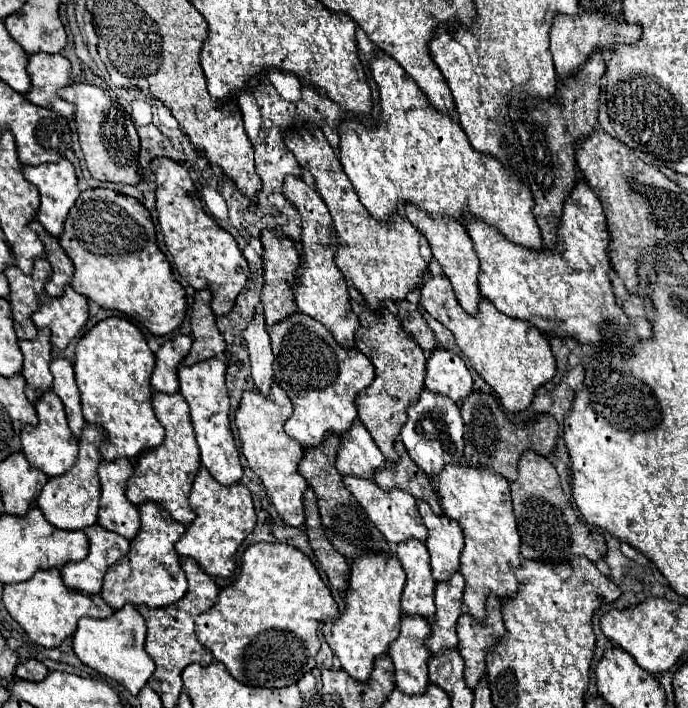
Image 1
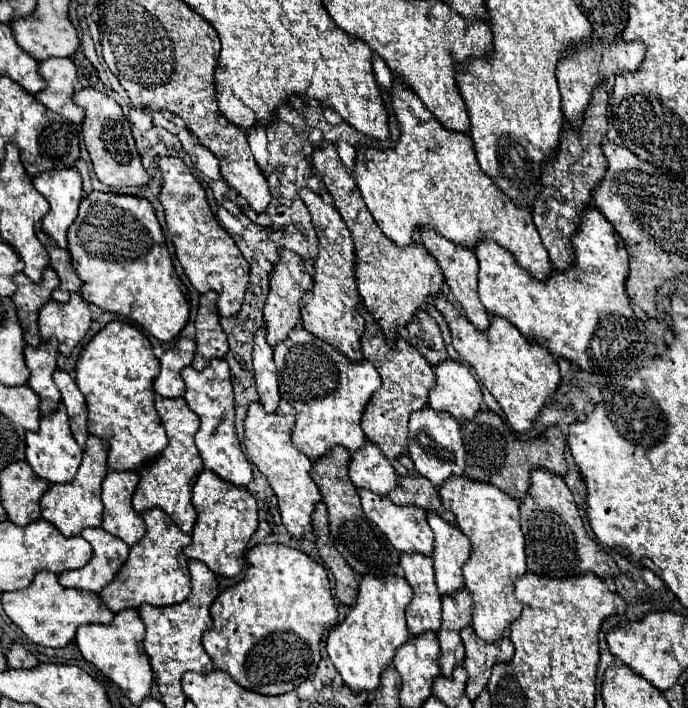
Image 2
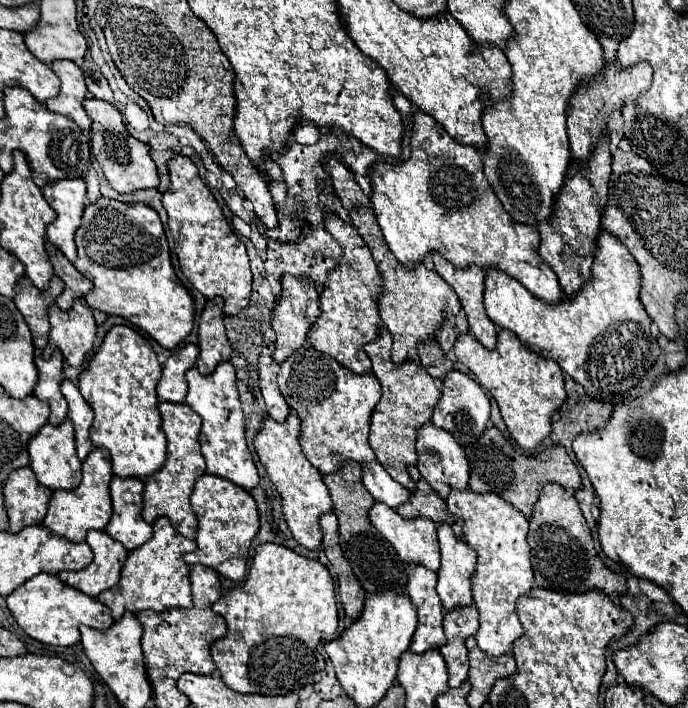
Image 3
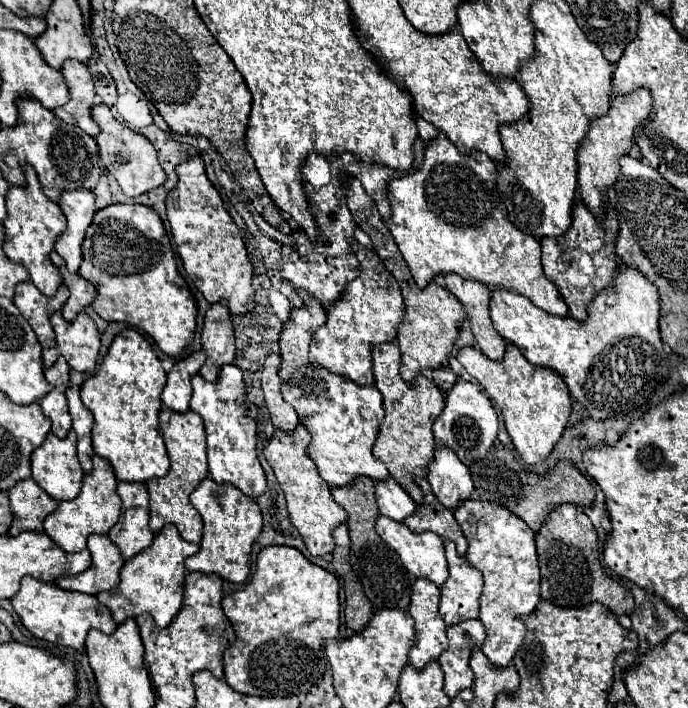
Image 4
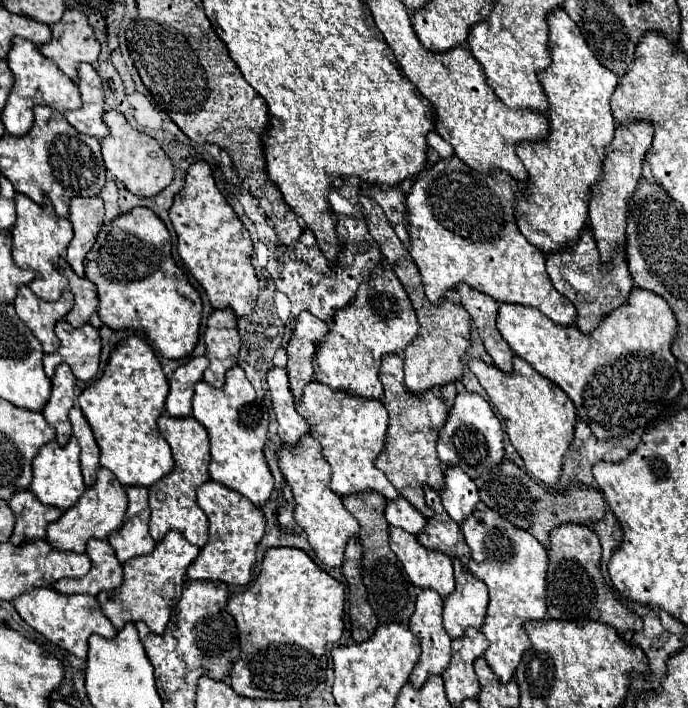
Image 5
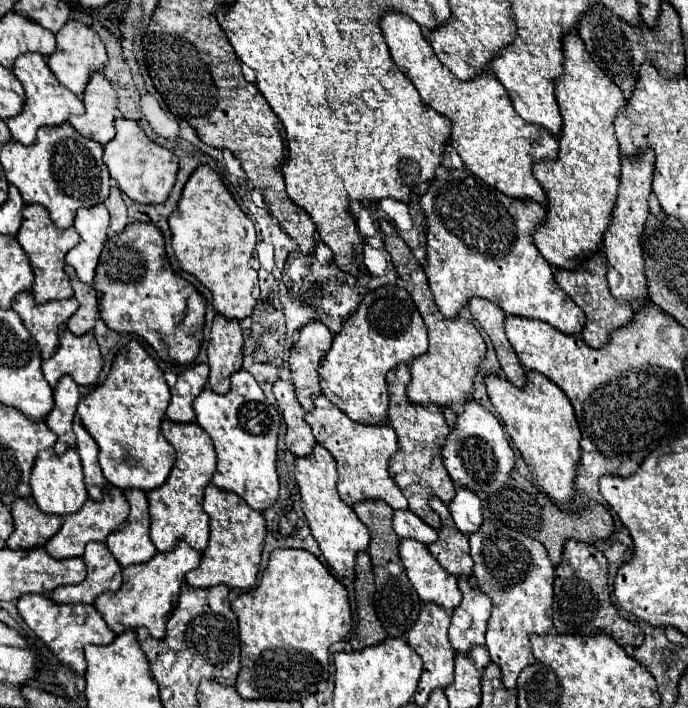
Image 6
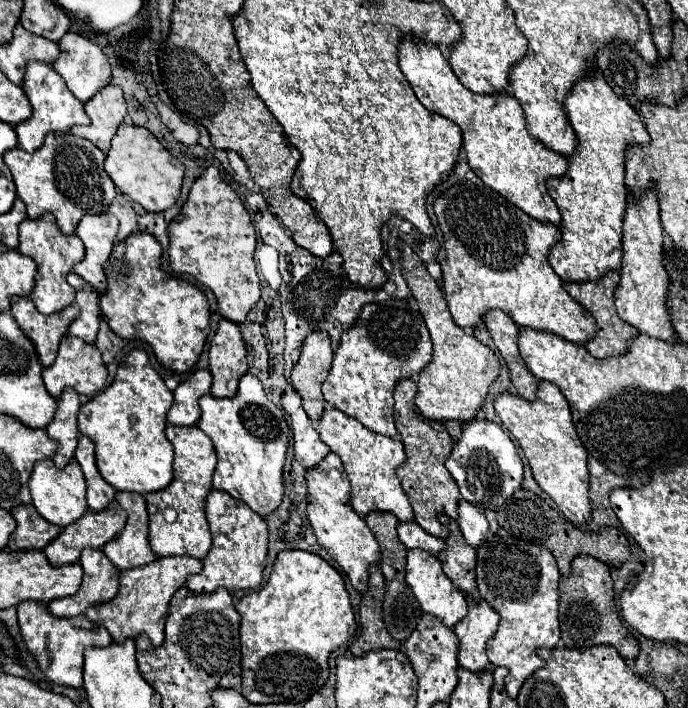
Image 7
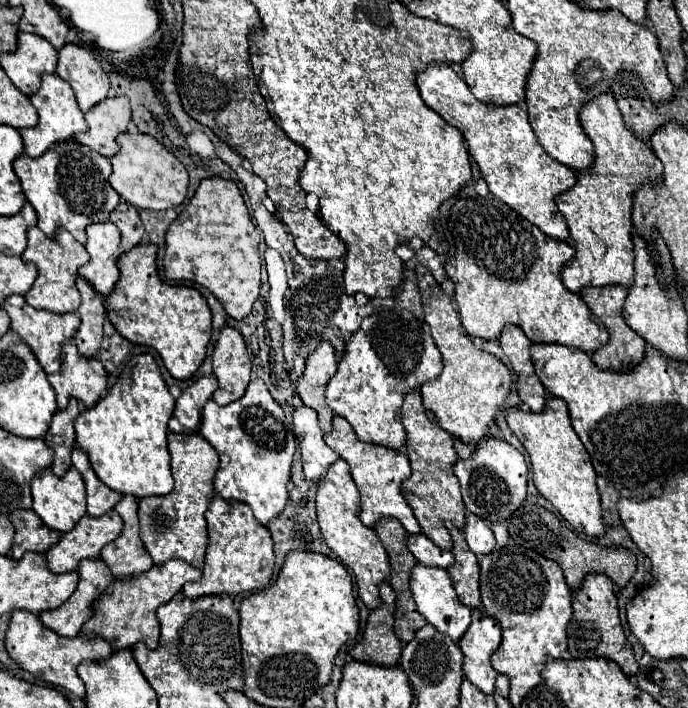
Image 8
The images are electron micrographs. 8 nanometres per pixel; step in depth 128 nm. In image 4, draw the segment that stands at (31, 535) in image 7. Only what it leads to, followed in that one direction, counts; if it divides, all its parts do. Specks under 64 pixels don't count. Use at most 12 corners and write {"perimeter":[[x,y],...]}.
{"perimeter":[[32,478],[8,492],[10,536],[42,532],[58,502]]}

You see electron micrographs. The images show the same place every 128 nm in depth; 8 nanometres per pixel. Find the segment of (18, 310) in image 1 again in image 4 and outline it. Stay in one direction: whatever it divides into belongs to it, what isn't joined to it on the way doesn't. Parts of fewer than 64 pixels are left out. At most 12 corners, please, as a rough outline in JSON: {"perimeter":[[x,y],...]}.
{"perimeter":[[32,282],[16,286],[14,304],[32,324],[42,348],[54,346],[50,314],[68,300],[58,286],[52,298]]}

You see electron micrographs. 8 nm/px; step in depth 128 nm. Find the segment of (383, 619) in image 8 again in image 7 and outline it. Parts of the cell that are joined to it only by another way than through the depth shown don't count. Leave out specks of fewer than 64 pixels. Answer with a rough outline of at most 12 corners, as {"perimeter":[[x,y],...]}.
{"perimeter":[[378,564],[368,570],[368,590],[360,600],[360,636],[354,656],[400,644],[382,620],[384,576]]}

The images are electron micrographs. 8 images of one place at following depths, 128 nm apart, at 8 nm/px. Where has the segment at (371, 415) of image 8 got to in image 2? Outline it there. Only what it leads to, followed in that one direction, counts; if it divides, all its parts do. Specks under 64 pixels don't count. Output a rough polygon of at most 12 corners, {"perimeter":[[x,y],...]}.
{"perimeter":[[300,188],[318,234],[304,328],[362,360],[354,242],[332,204]]}

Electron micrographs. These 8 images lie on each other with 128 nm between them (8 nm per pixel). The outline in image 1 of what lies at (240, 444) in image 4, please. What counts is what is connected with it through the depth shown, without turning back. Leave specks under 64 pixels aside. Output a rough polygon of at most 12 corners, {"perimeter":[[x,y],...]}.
{"perimeter":[[178,366],[202,466],[222,484],[242,478],[230,430],[226,366]]}

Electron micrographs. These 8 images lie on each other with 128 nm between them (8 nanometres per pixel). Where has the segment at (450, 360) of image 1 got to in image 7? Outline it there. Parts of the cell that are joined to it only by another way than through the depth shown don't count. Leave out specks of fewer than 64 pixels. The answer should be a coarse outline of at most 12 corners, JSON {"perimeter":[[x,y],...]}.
{"perimeter":[[490,420],[462,422],[446,460],[482,510],[522,486],[522,460]]}

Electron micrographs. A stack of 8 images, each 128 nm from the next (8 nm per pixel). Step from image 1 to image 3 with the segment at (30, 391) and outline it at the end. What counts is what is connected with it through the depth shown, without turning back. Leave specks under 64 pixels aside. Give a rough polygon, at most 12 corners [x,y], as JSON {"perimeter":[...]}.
{"perimeter":[[54,350],[50,360],[38,356],[34,396],[48,402],[48,422],[68,414],[60,392],[64,356]]}

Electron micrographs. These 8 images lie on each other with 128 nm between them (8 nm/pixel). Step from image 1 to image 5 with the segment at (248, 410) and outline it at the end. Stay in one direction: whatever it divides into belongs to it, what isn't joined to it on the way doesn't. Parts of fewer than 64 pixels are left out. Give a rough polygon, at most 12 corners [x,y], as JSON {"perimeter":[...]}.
{"perimeter":[[316,438],[278,450],[294,520],[318,560],[340,568],[358,522],[330,490]]}

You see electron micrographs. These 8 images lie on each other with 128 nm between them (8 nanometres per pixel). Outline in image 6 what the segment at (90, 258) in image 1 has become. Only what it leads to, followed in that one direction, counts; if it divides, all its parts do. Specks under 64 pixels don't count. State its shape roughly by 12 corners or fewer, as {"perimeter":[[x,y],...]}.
{"perimeter":[[156,224],[106,238],[100,318],[186,366],[206,302]]}

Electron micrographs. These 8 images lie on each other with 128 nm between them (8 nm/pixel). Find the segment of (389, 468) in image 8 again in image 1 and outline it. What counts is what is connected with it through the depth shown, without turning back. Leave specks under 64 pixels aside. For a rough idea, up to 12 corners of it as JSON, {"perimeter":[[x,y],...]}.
{"perimeter":[[300,310],[270,328],[274,382],[306,446],[346,432],[374,380]]}

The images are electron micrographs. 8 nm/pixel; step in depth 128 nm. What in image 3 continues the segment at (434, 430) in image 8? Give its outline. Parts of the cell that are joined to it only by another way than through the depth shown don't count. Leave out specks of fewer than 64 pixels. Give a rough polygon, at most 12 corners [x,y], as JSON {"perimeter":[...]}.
{"perimeter":[[384,324],[364,346],[382,384],[370,448],[410,492],[416,430],[440,390],[416,360],[392,364]]}

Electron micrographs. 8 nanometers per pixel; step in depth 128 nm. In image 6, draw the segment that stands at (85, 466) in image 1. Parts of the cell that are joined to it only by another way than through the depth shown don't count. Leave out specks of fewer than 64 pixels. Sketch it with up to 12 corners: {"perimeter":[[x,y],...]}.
{"perimeter":[[106,482],[44,544],[58,560],[82,556],[126,522],[122,490]]}

